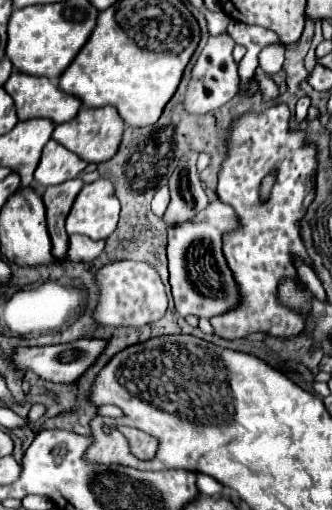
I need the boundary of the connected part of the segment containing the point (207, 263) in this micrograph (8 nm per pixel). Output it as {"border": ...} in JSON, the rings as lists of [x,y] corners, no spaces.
{"border":[[[212,199],[208,211],[202,211],[194,223],[186,223],[178,229],[168,229],[168,269],[170,269],[170,285],[172,297],[176,303],[176,311],[182,317],[196,315],[204,319],[212,319],[232,311],[240,305],[242,293],[232,275],[232,269],[226,263],[222,253],[222,237],[226,233],[236,231],[240,225],[234,209],[220,199]]]}

